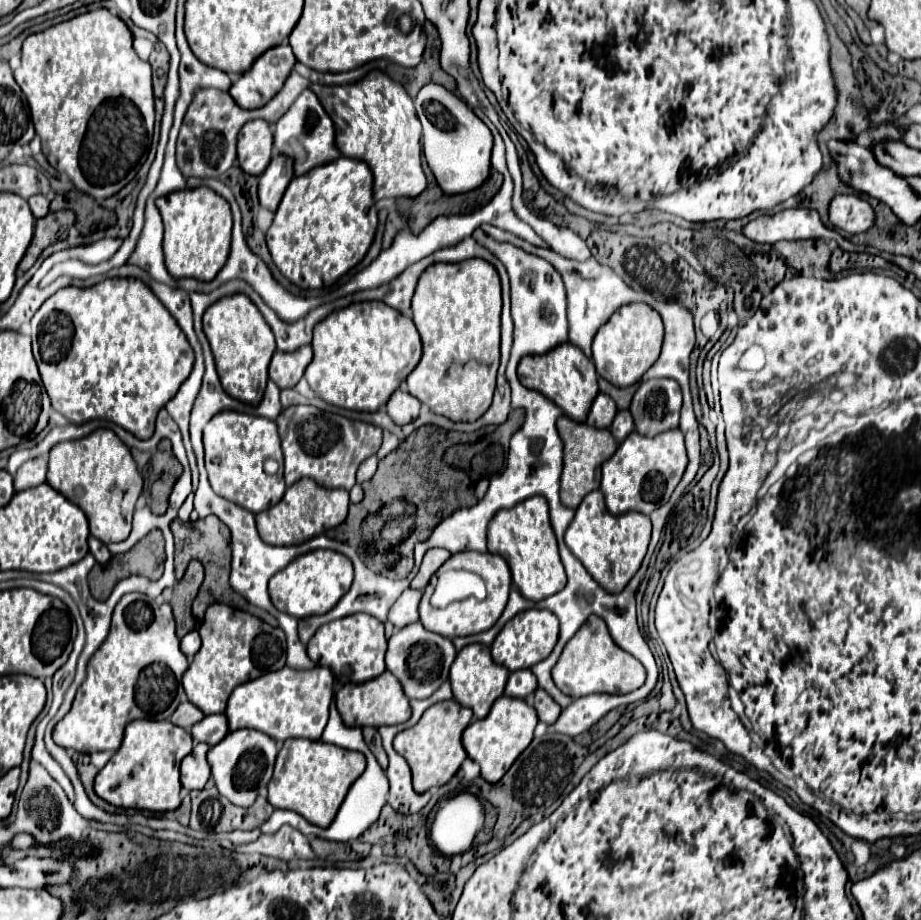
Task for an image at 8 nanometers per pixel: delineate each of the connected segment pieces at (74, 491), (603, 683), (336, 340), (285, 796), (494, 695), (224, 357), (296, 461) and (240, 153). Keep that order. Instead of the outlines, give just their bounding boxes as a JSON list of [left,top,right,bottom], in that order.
[[47,429,143,545],[551,615,645,697],[305,301,421,411],[269,739,365,827],[451,645,509,719],[203,293,275,405],[275,405,383,489],[237,119,273,175]]

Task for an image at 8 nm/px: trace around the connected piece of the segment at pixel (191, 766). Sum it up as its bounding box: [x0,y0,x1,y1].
[181,743,211,791]

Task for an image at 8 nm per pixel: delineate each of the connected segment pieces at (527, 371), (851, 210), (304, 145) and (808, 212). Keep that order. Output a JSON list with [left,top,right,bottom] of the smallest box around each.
[[519,341,599,423],[829,195,875,235],[275,89,341,175],[743,209,835,243]]

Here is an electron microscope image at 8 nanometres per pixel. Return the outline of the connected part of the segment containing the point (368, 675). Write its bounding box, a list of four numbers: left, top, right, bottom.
[307,613,387,685]

